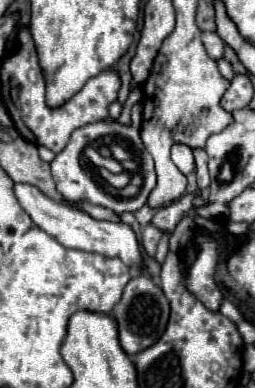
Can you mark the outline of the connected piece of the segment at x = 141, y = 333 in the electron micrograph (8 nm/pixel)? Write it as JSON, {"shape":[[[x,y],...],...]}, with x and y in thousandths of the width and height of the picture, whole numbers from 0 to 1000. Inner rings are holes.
{"shape":[[[533,709],[502,724],[502,735],[486,740],[486,755],[478,755],[478,771],[471,781],[439,796],[431,807],[455,827],[455,843],[463,843],[463,874],[471,874],[471,889],[478,899],[494,905],[494,915],[525,920],[541,905],[565,905],[580,899],[588,889],[604,889],[627,863],[643,858],[651,848],[651,832],[659,832],[659,812],[667,812],[667,781],[659,771],[643,765],[627,735],[580,714],[580,709]]]}

